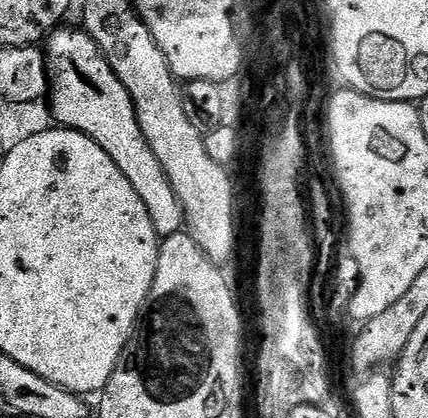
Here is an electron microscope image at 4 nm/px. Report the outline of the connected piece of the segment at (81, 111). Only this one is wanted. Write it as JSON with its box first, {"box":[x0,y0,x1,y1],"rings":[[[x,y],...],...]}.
{"box":[45,27,184,238],"rings":[[[60,27],[47,38],[45,56],[49,78],[49,102],[54,124],[75,129],[93,139],[117,163],[121,175],[133,183],[133,191],[141,195],[141,203],[153,219],[153,227],[160,238],[180,232],[184,228],[183,208],[149,143],[143,137],[131,104],[129,91],[109,67],[97,43],[82,28]]]}

